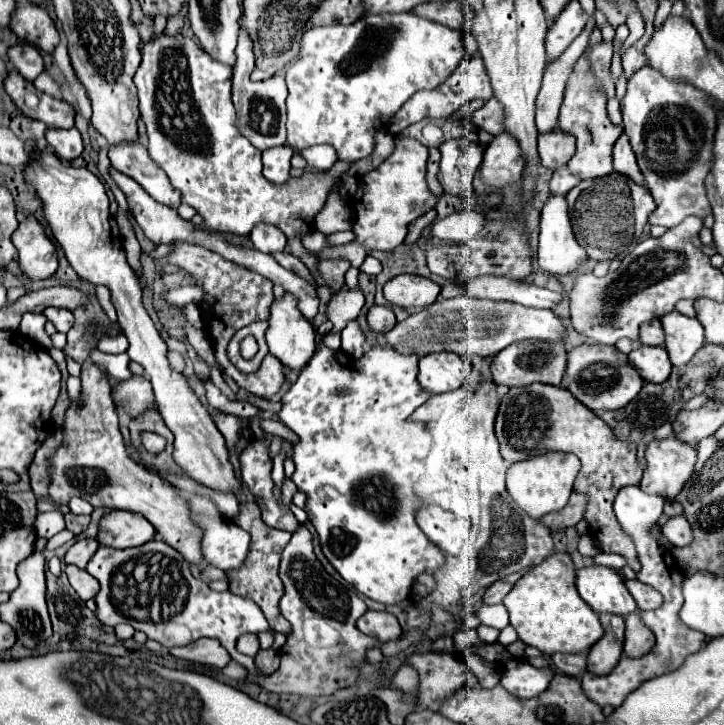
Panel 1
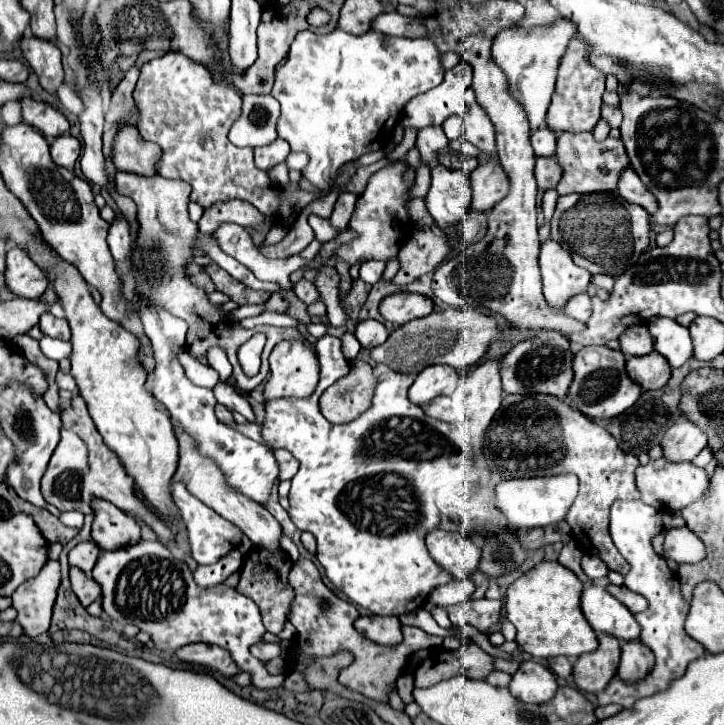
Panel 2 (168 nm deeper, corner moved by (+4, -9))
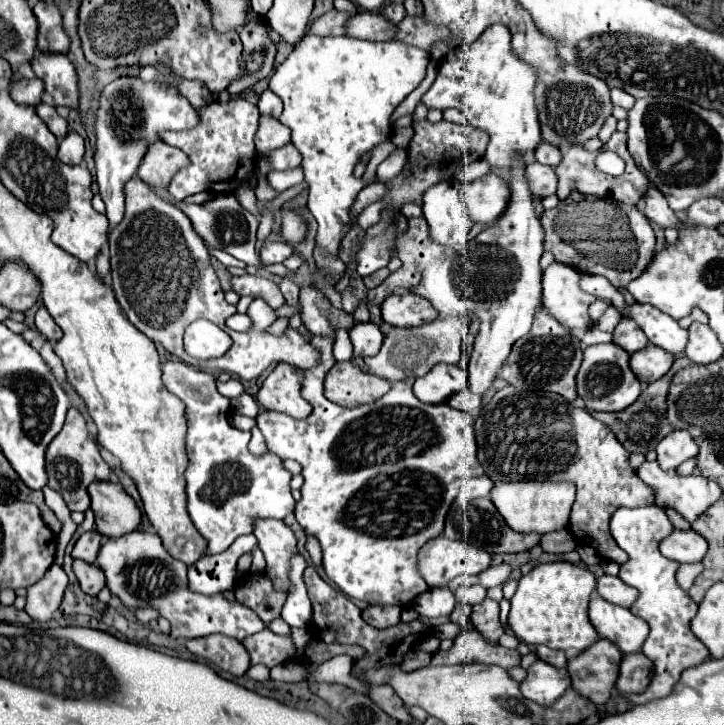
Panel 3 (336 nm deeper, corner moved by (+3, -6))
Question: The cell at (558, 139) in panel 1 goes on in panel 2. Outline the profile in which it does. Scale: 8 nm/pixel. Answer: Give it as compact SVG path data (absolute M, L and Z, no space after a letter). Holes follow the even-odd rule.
M537 158L535 164L535 180L539 190L551 190L561 180L561 170L555 158Z

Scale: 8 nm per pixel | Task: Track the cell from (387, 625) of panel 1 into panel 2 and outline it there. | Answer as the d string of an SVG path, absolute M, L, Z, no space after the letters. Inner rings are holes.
M361 616L355 628L377 644L393 646L401 642L401 622L397 616Z

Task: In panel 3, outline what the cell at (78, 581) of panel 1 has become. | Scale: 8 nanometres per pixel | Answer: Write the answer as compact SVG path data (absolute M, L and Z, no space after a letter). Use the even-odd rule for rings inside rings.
M76 559L72 567L74 567L74 575L78 577L84 593L96 597L104 589L104 585L106 585L104 573L96 565L90 565L90 563L84 563L84 561Z

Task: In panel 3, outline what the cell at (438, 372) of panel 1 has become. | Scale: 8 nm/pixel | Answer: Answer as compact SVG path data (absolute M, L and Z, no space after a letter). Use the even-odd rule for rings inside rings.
M440 363L428 375L418 377L414 395L424 403L446 403L452 395L468 385L468 375L458 365Z

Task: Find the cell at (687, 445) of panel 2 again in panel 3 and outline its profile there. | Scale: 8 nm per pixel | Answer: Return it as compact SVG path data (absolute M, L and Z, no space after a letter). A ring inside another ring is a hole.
M674 429L668 433L656 447L658 463L664 469L676 469L682 461L698 455L698 443L692 439L688 431Z

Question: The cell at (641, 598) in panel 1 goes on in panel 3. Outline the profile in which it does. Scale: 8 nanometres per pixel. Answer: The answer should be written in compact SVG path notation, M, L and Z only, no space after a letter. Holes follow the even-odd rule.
M602 575L598 579L596 591L606 601L622 605L622 607L630 607L638 599L638 595L640 595L636 589L632 589L630 585L626 585L624 581L620 581L618 577L612 577L612 575Z

